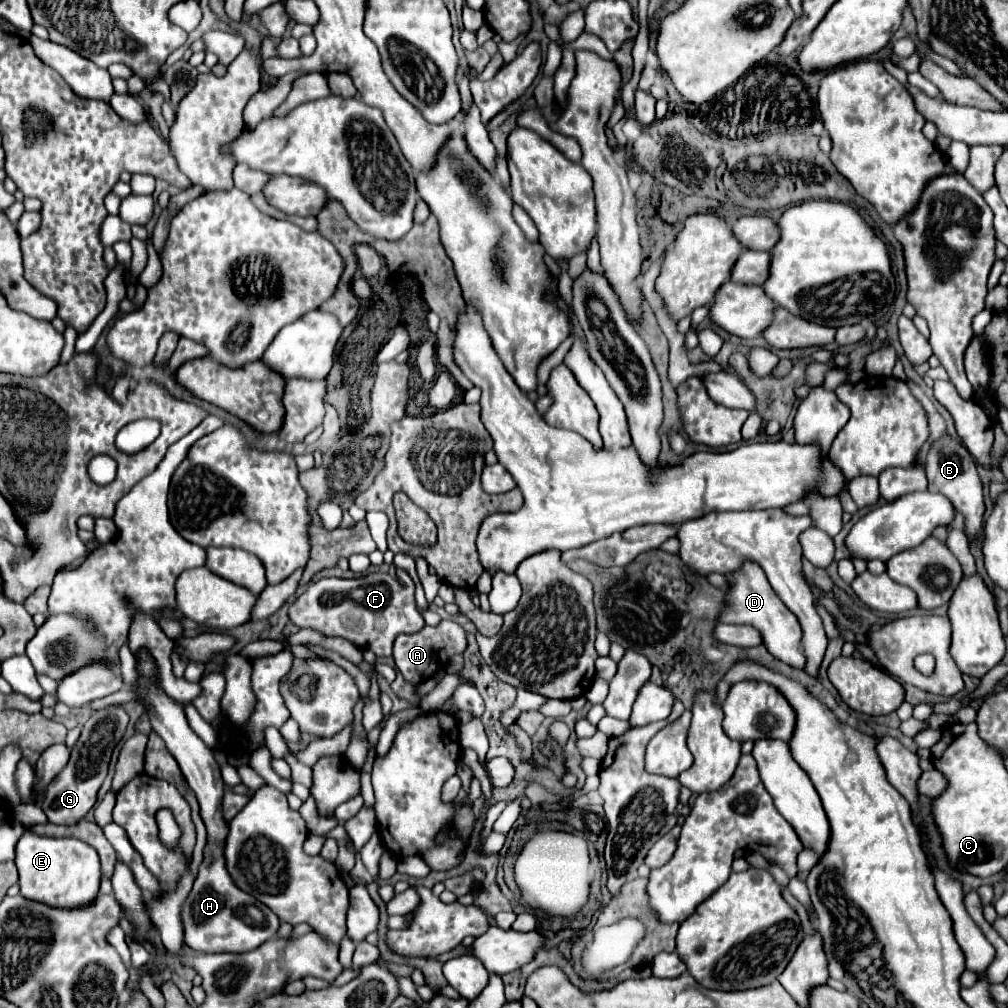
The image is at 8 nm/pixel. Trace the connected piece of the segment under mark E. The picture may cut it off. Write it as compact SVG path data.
M25 830L15 848L15 864L19 866L21 896L45 902L57 908L81 908L97 900L101 884L99 854L81 840L73 838L41 838Z

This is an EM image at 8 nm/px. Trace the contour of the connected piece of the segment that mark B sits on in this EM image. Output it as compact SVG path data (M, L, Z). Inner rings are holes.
M941 438L933 444L927 456L927 478L929 478L929 490L945 494L957 512L965 516L965 536L969 544L983 546L983 514L985 514L985 502L983 502L983 486L977 476L977 468L973 462L973 456L957 444L953 438Z

